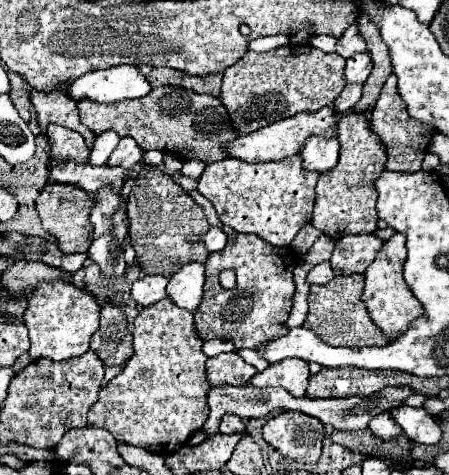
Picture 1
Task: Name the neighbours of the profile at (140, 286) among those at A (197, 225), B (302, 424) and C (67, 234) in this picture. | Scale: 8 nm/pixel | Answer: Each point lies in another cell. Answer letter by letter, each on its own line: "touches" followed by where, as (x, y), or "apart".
A: touches (156, 274)
B: apart
C: apart

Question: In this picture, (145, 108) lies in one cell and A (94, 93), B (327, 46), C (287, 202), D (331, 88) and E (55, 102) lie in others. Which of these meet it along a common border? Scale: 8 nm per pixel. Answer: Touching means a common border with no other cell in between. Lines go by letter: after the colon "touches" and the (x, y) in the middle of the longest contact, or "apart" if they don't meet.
A: touches (117, 101)
B: apart
C: touches (218, 160)
D: touches (228, 116)
E: touches (82, 122)

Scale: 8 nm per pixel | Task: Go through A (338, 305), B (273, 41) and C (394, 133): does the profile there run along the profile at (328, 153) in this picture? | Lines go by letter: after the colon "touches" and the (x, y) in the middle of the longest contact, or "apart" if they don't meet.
A: apart
B: apart
C: apart

